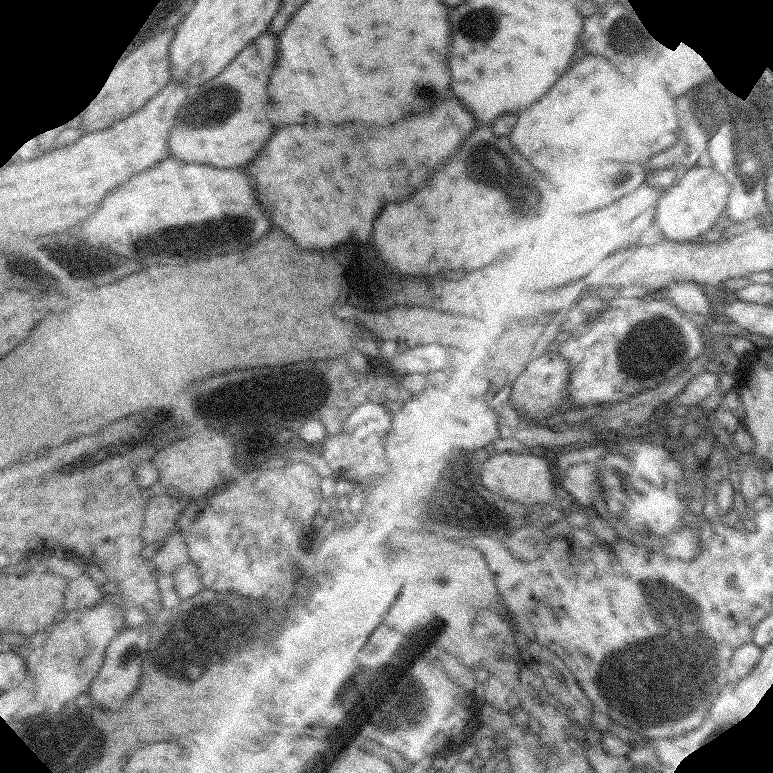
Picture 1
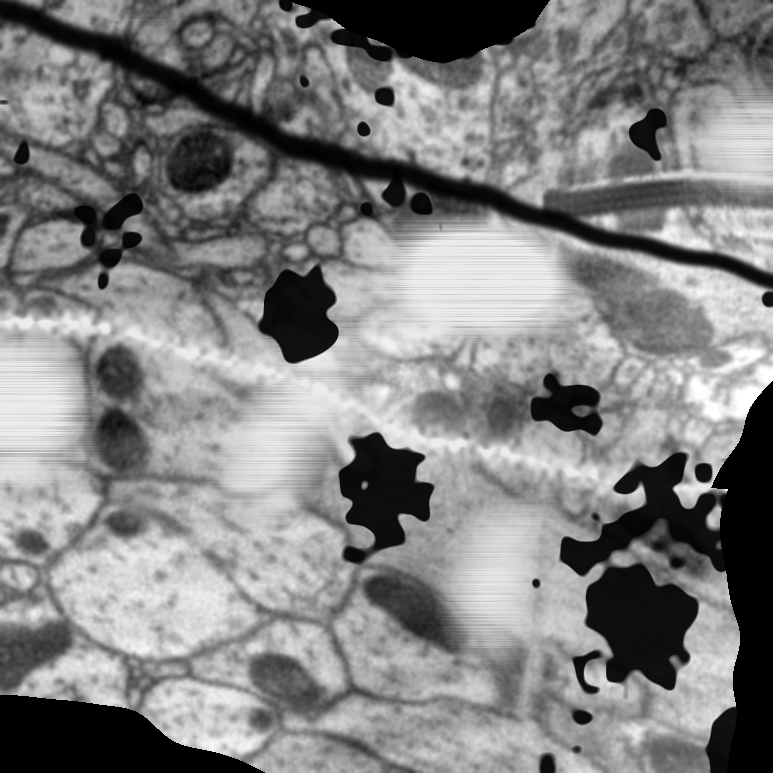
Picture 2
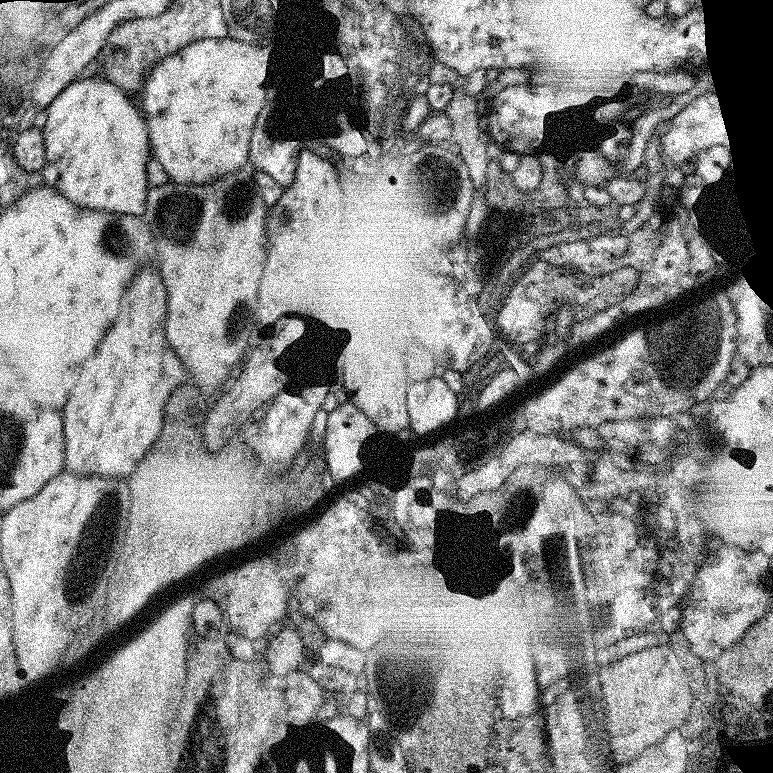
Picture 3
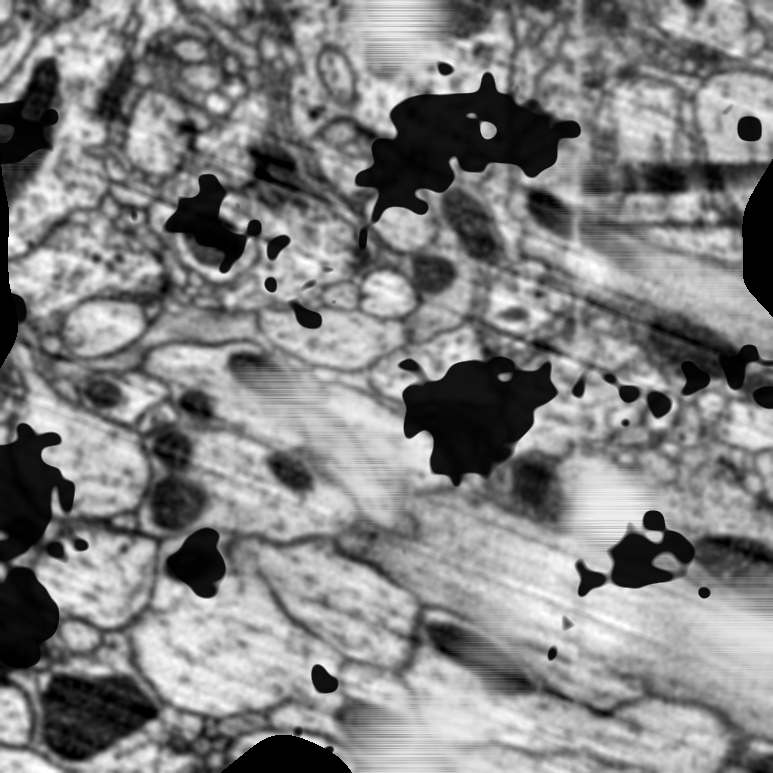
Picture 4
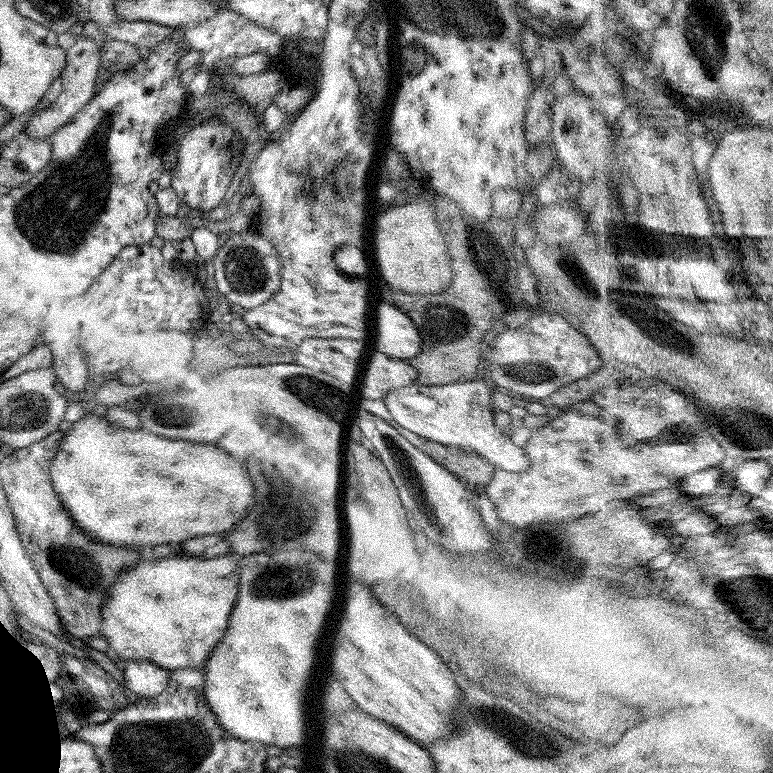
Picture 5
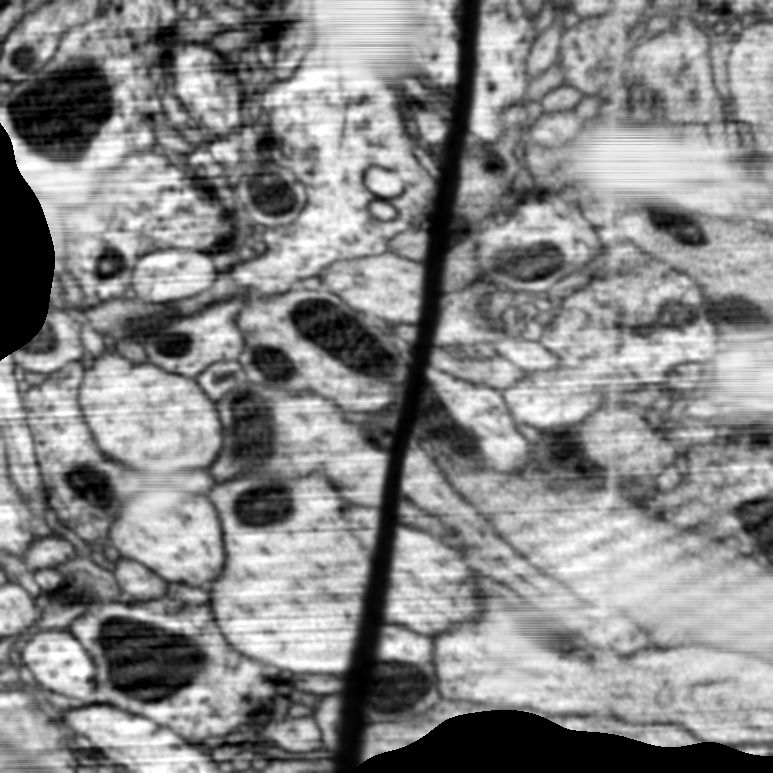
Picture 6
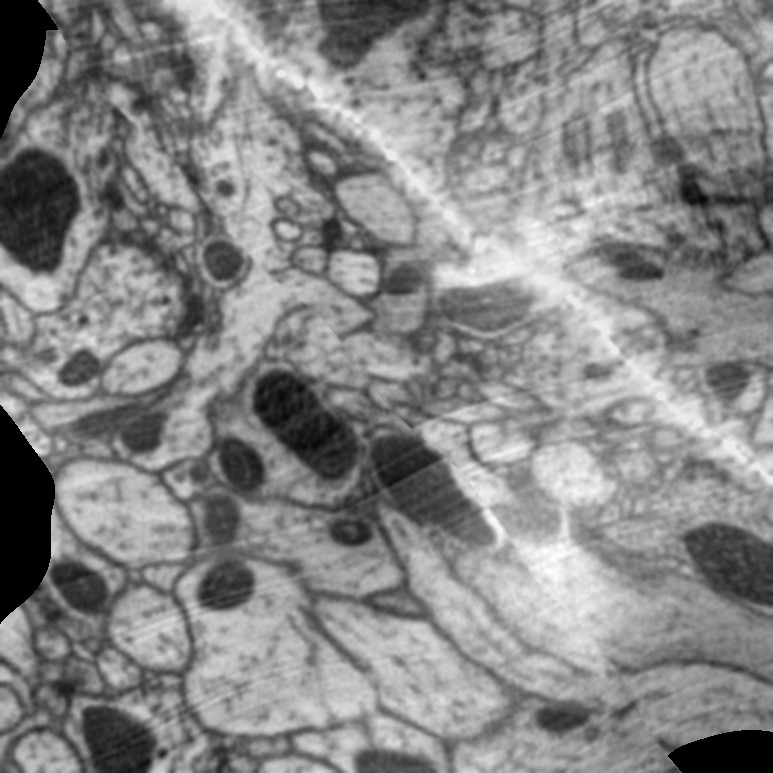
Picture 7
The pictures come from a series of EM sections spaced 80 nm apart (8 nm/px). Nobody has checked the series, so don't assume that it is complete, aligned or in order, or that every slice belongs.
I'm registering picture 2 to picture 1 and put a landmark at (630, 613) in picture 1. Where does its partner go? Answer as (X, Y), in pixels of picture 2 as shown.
(400, 88)

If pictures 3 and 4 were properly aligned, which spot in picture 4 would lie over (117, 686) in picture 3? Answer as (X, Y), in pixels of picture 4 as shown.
(662, 632)

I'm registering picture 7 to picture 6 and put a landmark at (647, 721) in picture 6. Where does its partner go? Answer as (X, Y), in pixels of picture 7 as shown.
(649, 772)

